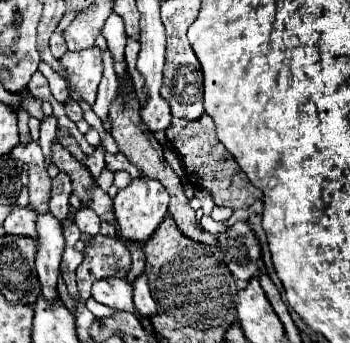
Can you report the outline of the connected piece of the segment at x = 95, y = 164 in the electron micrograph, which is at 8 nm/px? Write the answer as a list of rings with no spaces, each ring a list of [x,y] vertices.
[[[97,146],[95,148],[95,152],[87,158],[87,168],[89,168],[89,172],[93,174],[93,178],[97,180],[97,176],[99,176],[99,172],[105,168],[105,162],[103,162],[103,156],[105,156],[105,148],[103,146]]]

